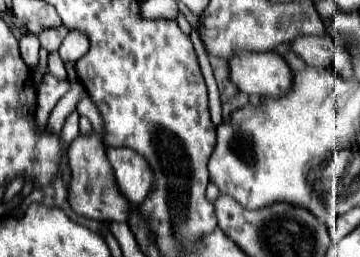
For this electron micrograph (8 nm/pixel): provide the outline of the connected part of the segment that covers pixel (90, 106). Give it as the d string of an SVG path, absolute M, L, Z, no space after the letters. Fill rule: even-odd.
M84 91L84 94L77 104L77 112L80 116L87 117L91 124L93 124L93 128L99 133L99 136L103 138L103 120L86 91Z

